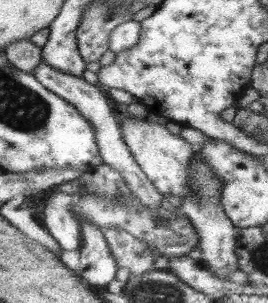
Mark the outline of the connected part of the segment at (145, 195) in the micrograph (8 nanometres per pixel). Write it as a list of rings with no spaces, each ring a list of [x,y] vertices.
[[[42,58],[31,70],[31,75],[48,92],[54,93],[56,96],[62,98],[62,100],[68,102],[68,104],[71,104],[76,109],[76,112],[79,112],[80,116],[85,118],[86,122],[90,123],[101,163],[106,164],[106,166],[109,166],[121,176],[124,184],[128,187],[128,191],[132,193],[132,196],[136,200],[139,200],[142,206],[145,206],[148,210],[155,210],[160,205],[159,202],[162,195],[152,186],[152,183],[132,158],[130,151],[127,150],[126,143],[121,137],[121,130],[119,129],[115,112],[110,109],[108,99],[106,100],[96,85],[90,84],[79,76],[56,70]]]

